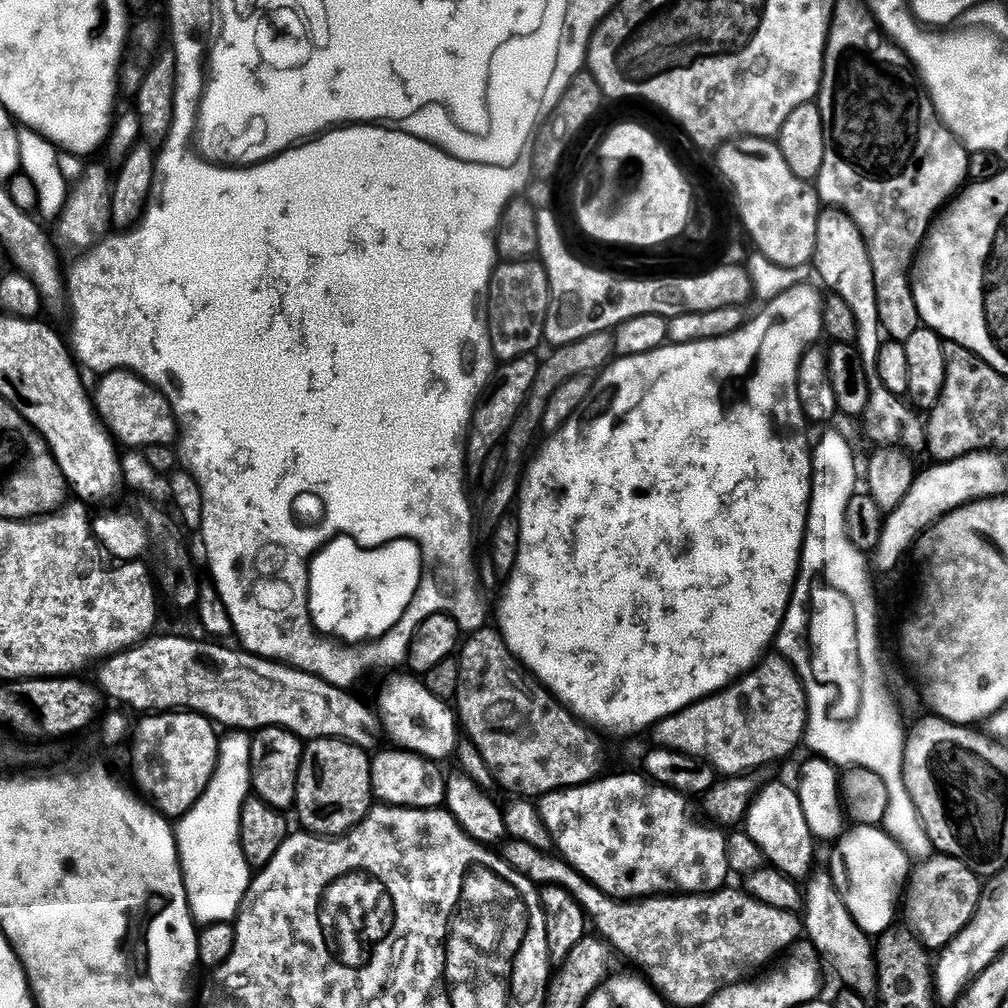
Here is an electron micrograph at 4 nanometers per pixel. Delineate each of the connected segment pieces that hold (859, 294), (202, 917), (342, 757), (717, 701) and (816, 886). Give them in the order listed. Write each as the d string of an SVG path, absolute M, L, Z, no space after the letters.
M821 211L818 234L816 235L815 268L817 274L824 279L825 286L832 288L828 290L841 296L850 306L850 310L854 310L860 334L858 351L864 360L866 374L870 378L875 377L876 359L882 343L882 329L878 314L878 298L874 290L874 270L870 266L870 254L864 236L852 218L842 211Z
M232 730L227 735L221 739L220 761L208 789L185 816L179 817L174 828L188 905L200 926L235 921L254 875L240 845L242 806L252 792L252 736L244 730Z
M332 739L311 740L305 745L294 805L305 831L325 838L347 835L365 819L373 802L371 759L365 749Z
M772 655L763 661L764 678L741 678L716 695L706 696L652 725L651 743L657 748L704 760L720 774L748 774L751 768L770 766L770 758L781 761L796 743L805 739L808 692L796 669L782 656Z
M831 871L818 872L815 873L815 876L817 875L816 881L809 888L806 888L807 899L809 896L816 903L808 920L806 916L806 932L807 935L808 932L812 935L810 943L827 963L828 960L832 963L833 970L844 979L846 985L851 987L849 988L851 991L875 991L878 986L878 976L871 939L854 921L849 908L843 903L841 896L833 887Z

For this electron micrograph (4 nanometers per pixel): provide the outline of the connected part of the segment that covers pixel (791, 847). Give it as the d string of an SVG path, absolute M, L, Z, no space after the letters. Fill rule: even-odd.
M770 784L762 792L760 790L747 809L746 831L748 837L764 853L767 863L780 869L784 875L800 882L808 871L809 873L813 871L814 835L808 828L807 818L804 817L803 806L795 787L792 789L784 784Z

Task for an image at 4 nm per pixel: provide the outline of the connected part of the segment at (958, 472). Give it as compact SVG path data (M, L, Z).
M972 452L957 460L933 463L933 468L922 471L915 477L909 492L912 493L912 536L919 539L921 533L948 511L961 504L1001 495L1004 480L1000 477L1000 466L988 452Z

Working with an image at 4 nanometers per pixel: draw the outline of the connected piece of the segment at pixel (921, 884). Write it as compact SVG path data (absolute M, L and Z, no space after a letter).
M941 854L933 855L911 869L903 893L904 912L908 915L906 924L925 948L944 950L967 927L976 914L980 900L982 880L979 878L965 861Z

